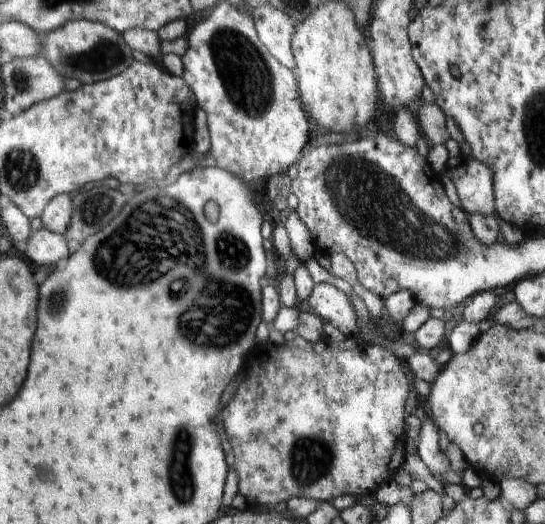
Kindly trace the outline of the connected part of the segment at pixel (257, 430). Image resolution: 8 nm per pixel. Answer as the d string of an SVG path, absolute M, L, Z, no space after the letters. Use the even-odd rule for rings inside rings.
M360 336L345 337L343 341L331 341L323 337L318 342L311 344L302 337L296 337L293 341L284 342L282 345L274 345L270 353L258 355L258 367L254 367L254 357L244 367L244 375L240 377L240 383L232 395L232 399L222 407L222 423L224 433L232 445L232 453L236 458L236 471L238 471L238 491L250 507L256 505L268 505L275 507L277 503L287 503L292 497L310 497L314 501L332 502L336 497L351 495L358 497L362 493L373 494L382 484L392 479L398 471L398 462L403 456L403 448L407 439L406 399L409 395L410 382L406 379L406 373L402 371L402 359L392 355L384 347L376 347L364 341Z

